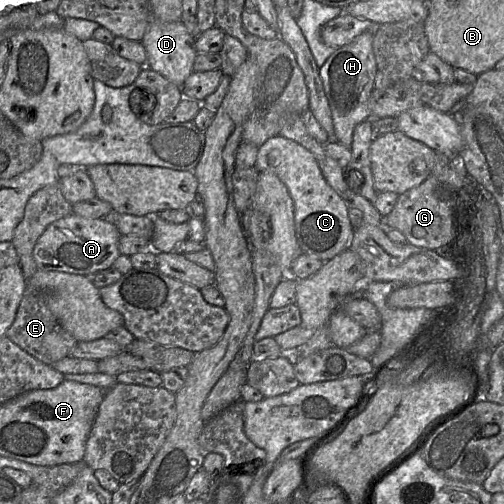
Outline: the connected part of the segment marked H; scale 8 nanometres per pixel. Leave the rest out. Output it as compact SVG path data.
M375 29L363 32L350 43L337 48L319 69L333 119L333 141L337 141L350 150L355 127L365 120L372 119L369 98L374 89L377 74L376 58L373 52L374 32Z

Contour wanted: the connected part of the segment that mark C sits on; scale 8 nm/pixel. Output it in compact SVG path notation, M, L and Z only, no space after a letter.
M280 135L258 148L255 168L275 174L287 187L294 202L294 225L301 253L324 262L350 248L354 230L344 200L327 183L314 155L299 143Z

